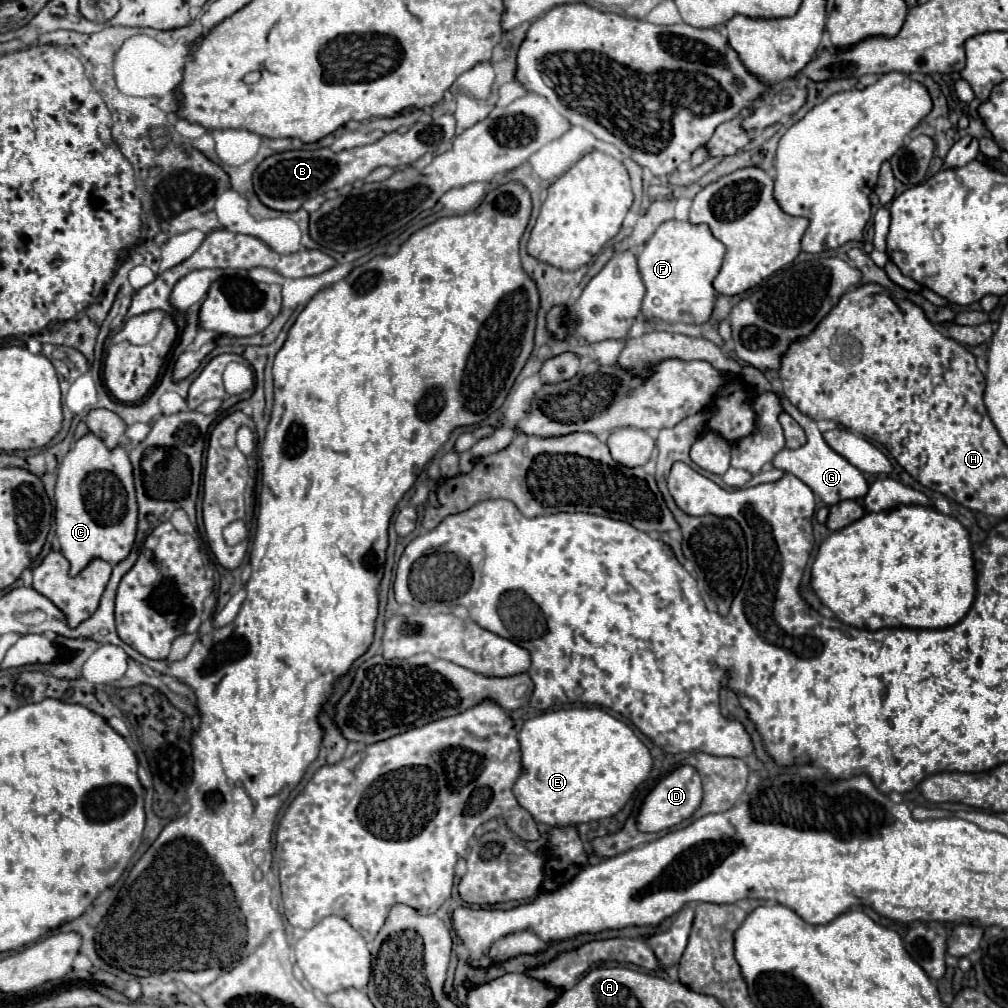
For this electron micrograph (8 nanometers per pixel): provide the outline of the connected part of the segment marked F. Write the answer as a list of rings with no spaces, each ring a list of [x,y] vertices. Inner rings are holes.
[[[688,221],[662,223],[638,255],[638,271],[646,287],[646,297],[642,299],[644,317],[688,325],[702,325],[710,321],[716,301],[712,281],[722,267],[722,259],[724,245],[706,225],[692,225]]]

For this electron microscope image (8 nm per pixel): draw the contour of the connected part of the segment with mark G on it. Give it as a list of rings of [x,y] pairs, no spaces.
[[[782,397],[782,407],[786,409],[786,413],[796,419],[804,431],[806,431],[806,445],[798,447],[798,449],[788,449],[784,447],[772,461],[772,465],[776,469],[782,469],[786,473],[792,473],[796,475],[800,481],[804,481],[826,505],[836,505],[844,499],[862,499],[866,493],[868,493],[868,487],[870,483],[866,481],[864,473],[858,469],[858,467],[852,467],[852,463],[848,463],[842,455],[838,455],[836,451],[832,451],[832,447],[828,447],[828,443],[824,443],[824,437],[820,433],[820,429],[816,427],[816,421],[810,419],[808,415],[800,413],[788,399]]]

